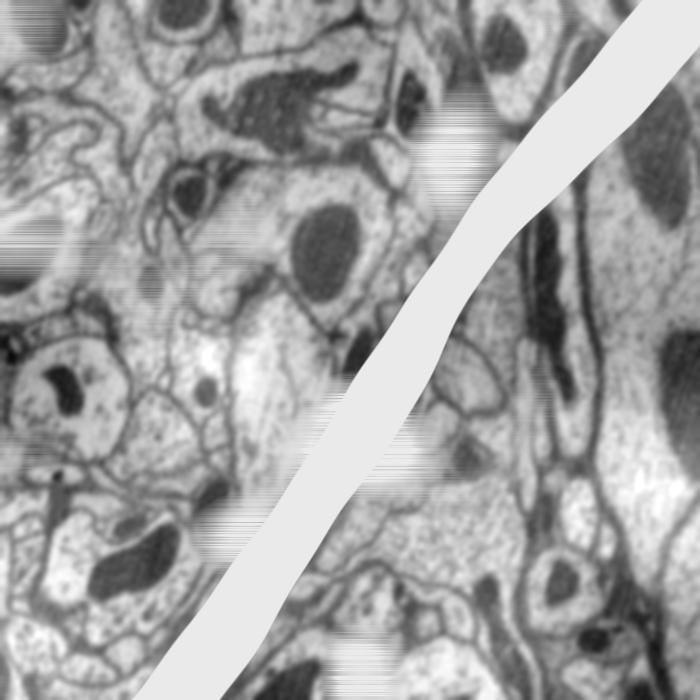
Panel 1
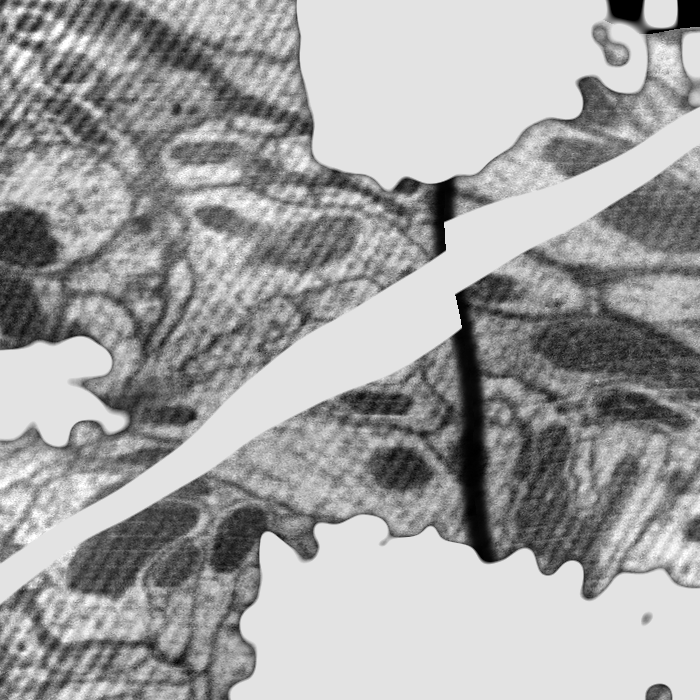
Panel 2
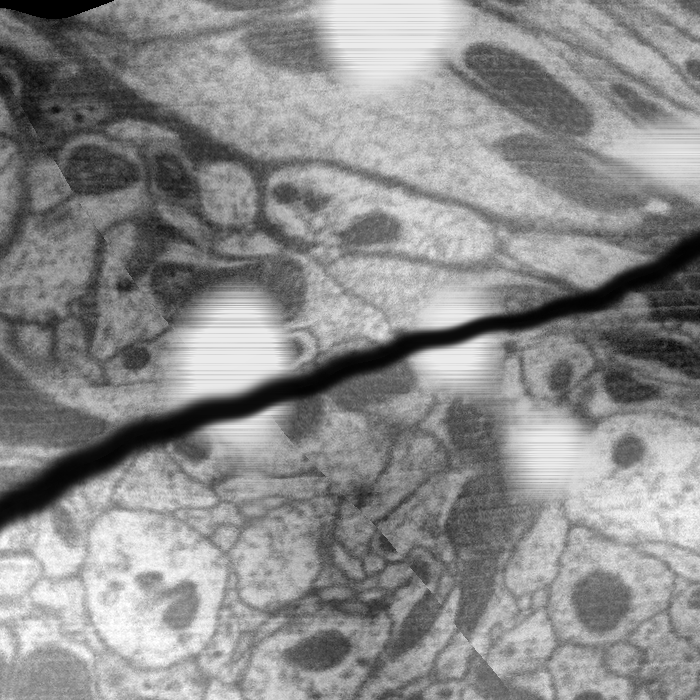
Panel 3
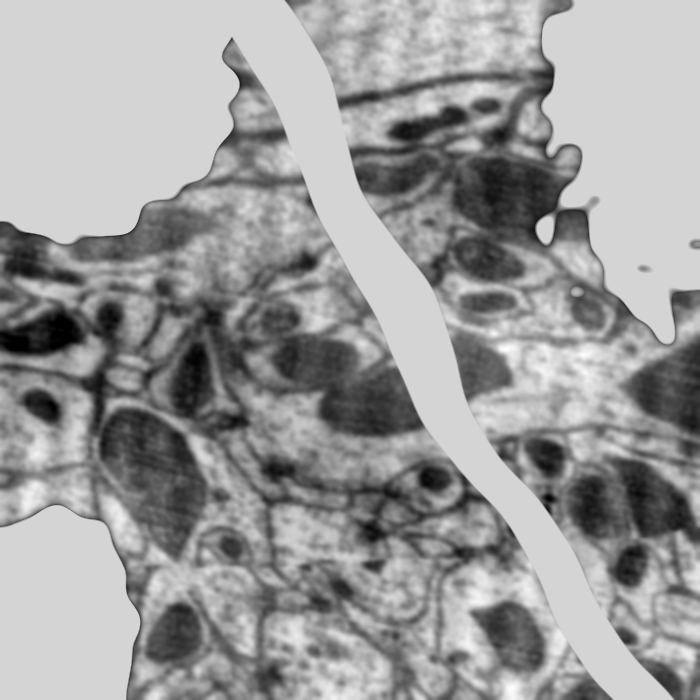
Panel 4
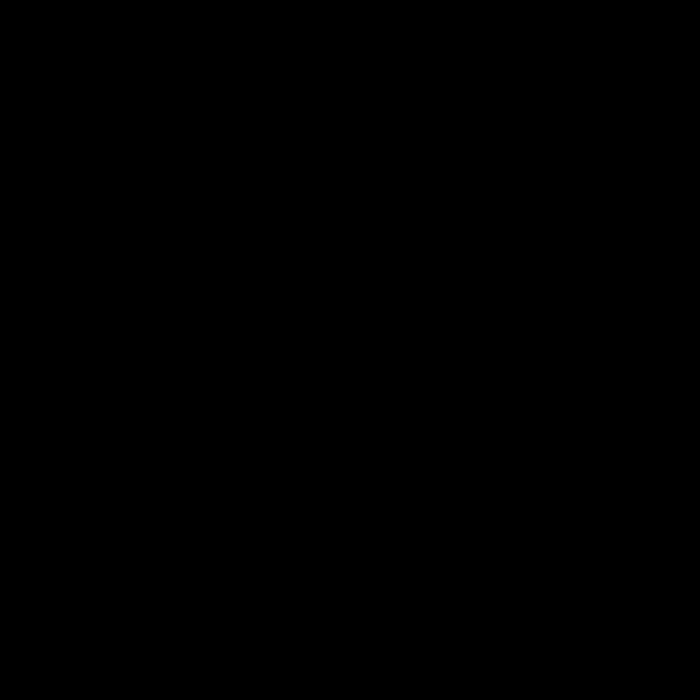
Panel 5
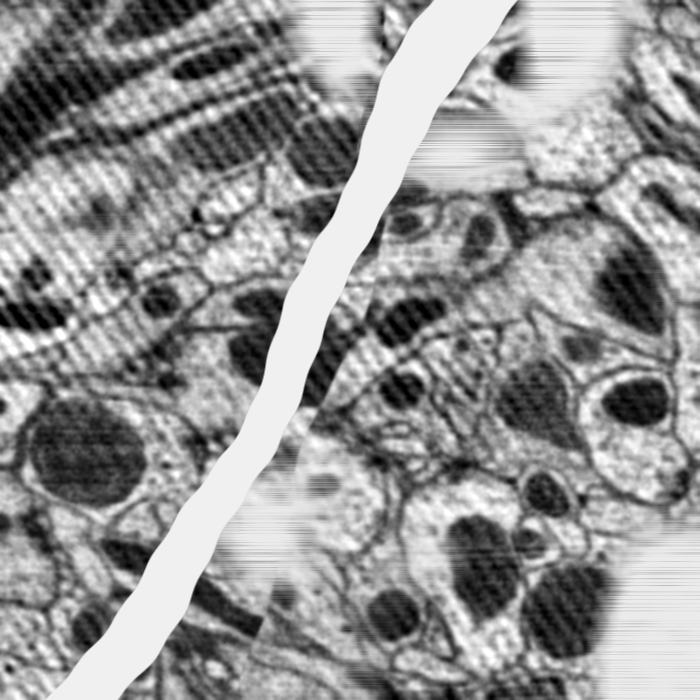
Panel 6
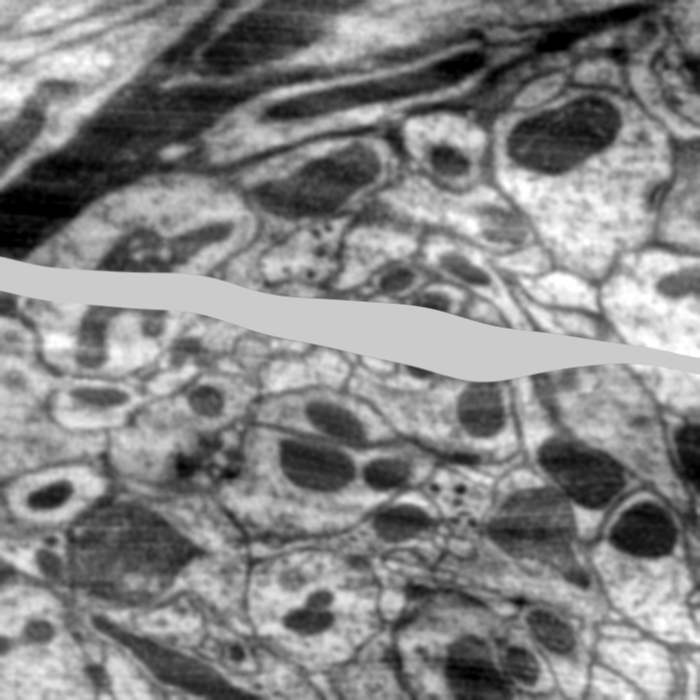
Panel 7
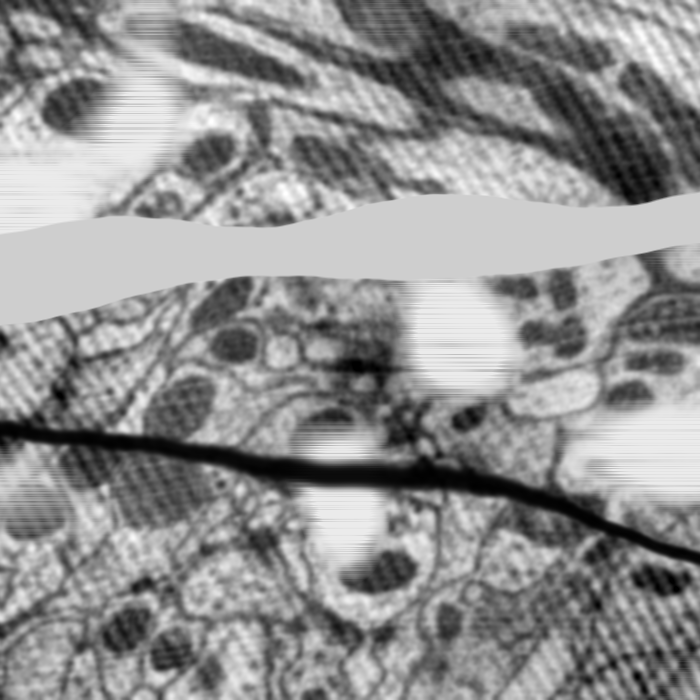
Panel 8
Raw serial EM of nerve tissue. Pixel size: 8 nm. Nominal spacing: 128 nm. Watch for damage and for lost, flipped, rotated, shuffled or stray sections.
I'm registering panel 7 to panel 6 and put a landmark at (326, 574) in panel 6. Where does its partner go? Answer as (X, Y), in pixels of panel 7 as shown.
(314, 688)

